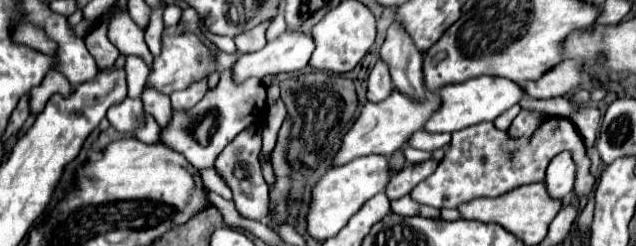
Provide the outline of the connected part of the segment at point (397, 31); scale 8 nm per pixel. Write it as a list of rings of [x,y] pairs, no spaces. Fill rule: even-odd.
[[[393,22],[387,40],[381,48],[381,58],[389,68],[393,88],[413,100],[425,100],[427,92],[423,88],[423,54],[411,44],[409,34],[399,22]]]

